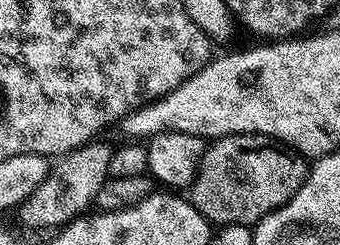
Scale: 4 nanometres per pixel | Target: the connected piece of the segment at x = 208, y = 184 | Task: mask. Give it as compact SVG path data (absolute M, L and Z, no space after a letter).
M222 136L204 149L199 175L189 188L189 199L212 225L253 226L273 209L286 204L303 184L307 170L302 163L298 153L267 136Z

